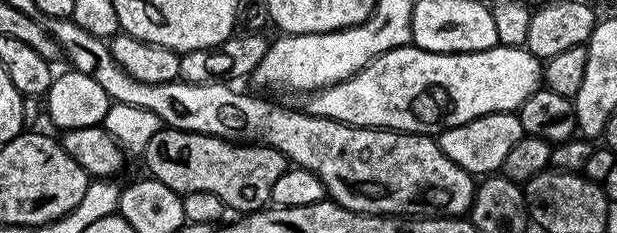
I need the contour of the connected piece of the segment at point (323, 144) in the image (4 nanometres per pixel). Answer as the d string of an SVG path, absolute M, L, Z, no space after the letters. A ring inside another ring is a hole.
M47 18L48 33L58 42L63 57L69 60L77 72L94 78L102 90L106 90L112 104L138 106L158 114L161 125L207 136L220 136L233 142L259 142L277 148L295 167L314 173L324 184L325 193L337 204L355 212L378 214L379 216L464 216L472 211L472 199L477 181L473 173L462 170L446 154L442 154L439 143L432 136L420 136L416 132L394 132L386 128L355 128L341 120L325 116L311 116L303 110L294 112L282 108L260 96L248 92L235 92L228 82L215 84L187 84L185 80L171 80L165 84L138 82L114 58L109 41L82 30L72 19Z

